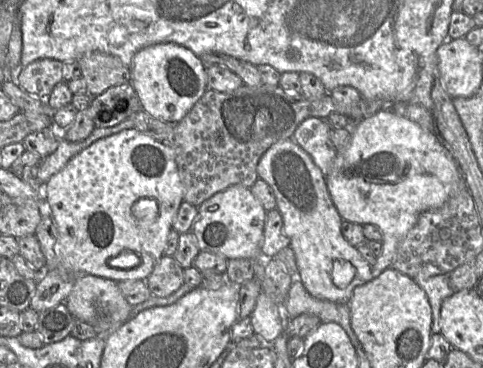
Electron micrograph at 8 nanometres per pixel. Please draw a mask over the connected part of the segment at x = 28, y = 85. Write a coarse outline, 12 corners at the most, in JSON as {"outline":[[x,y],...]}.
{"outline":[[40,58],[17,71],[16,83],[46,100],[63,81],[64,62]]}

